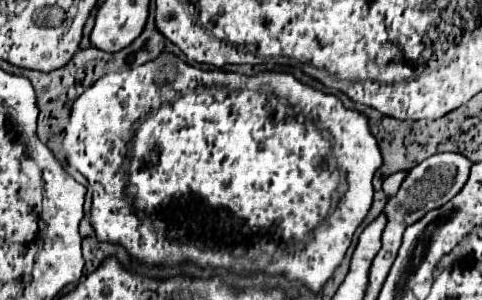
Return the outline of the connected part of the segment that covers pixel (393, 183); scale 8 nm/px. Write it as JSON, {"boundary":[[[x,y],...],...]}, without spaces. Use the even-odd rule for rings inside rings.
{"boundary":[[[395,172],[395,174],[391,174],[389,178],[385,178],[385,182],[382,184],[383,192],[385,192],[387,196],[393,196],[393,194],[399,190],[405,174],[407,174],[407,172]]]}

